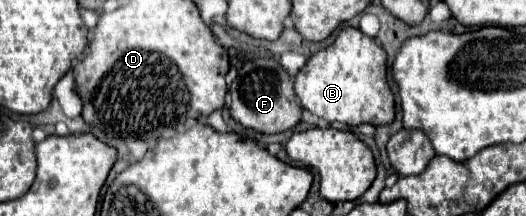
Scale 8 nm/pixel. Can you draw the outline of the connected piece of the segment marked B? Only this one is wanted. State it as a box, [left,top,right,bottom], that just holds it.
[294,28,394,126]

